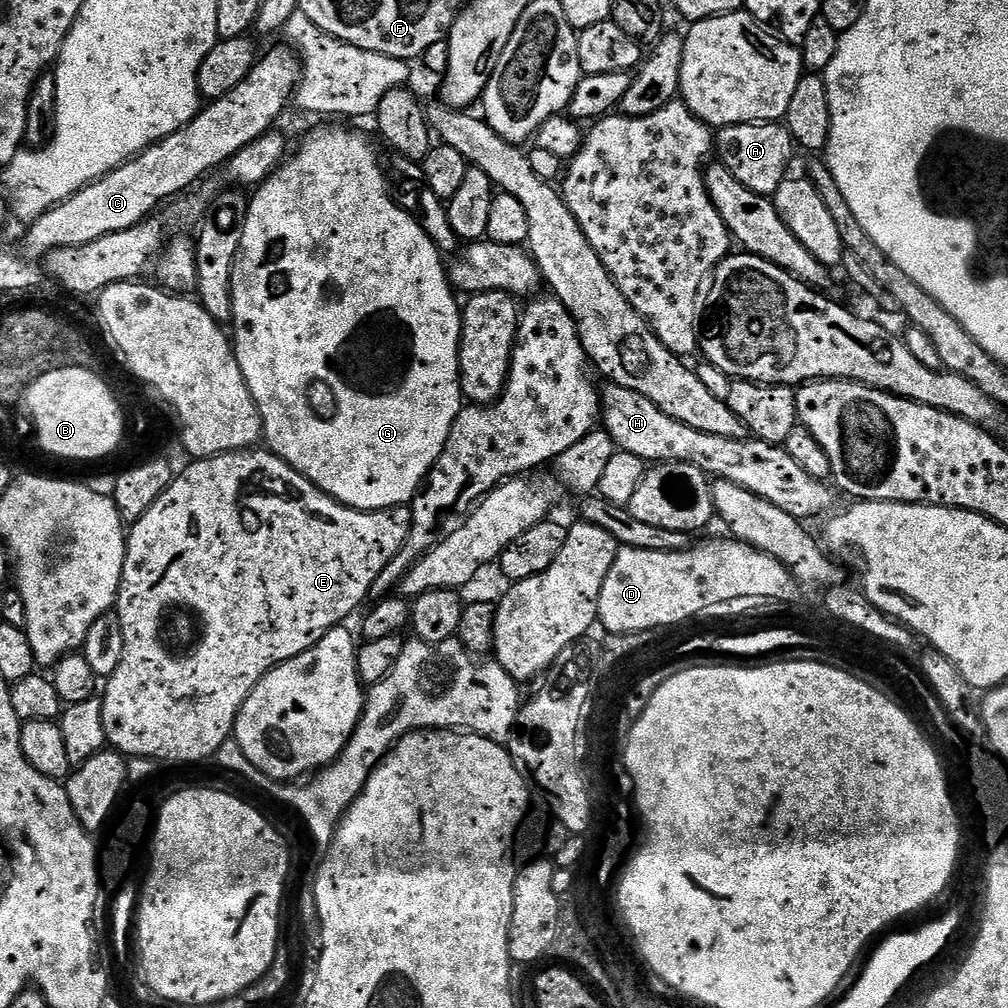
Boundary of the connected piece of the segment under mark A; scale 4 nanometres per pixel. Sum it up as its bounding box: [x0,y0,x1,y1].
[714,123,794,198]

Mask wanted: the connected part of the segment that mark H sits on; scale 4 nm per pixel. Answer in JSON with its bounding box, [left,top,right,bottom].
[602,383,837,522]

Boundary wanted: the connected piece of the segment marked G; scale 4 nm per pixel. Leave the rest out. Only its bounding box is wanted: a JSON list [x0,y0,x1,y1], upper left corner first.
[230,122,462,512]

